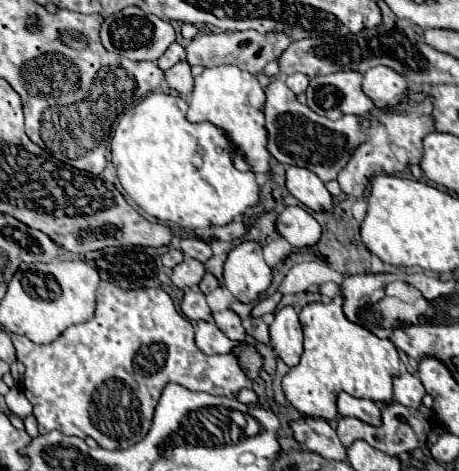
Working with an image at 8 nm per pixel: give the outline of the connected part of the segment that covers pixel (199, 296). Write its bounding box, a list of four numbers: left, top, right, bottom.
[182,292,212,322]

